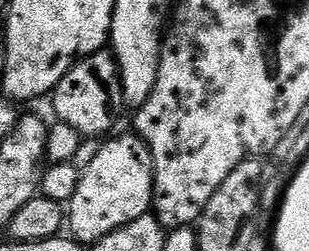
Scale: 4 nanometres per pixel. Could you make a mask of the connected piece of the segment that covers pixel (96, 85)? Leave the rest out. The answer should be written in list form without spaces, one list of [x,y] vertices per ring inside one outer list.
[[[103,48],[90,54],[87,58],[79,58],[70,71],[56,84],[52,91],[54,98],[54,118],[63,122],[68,128],[76,128],[83,139],[101,139],[107,135],[119,117],[118,106],[123,105],[122,82],[118,79],[118,66],[109,49]]]

